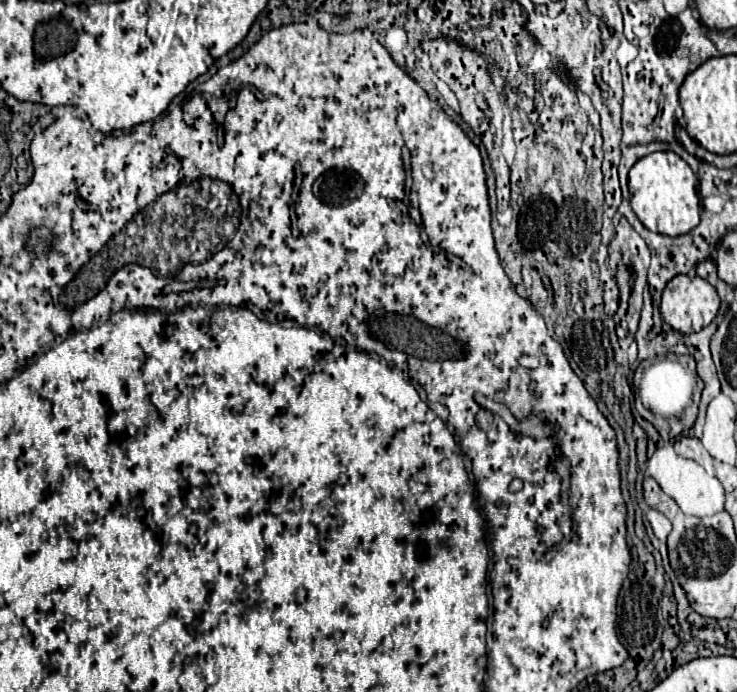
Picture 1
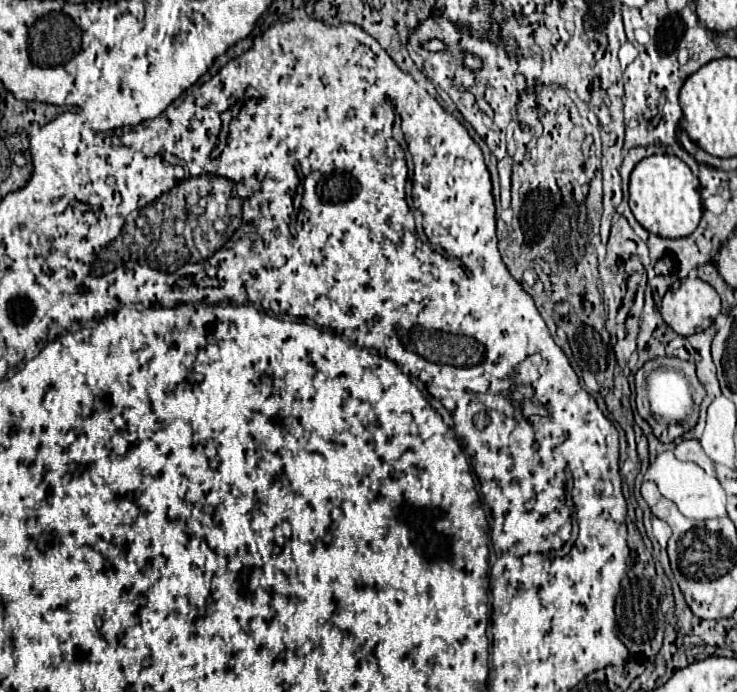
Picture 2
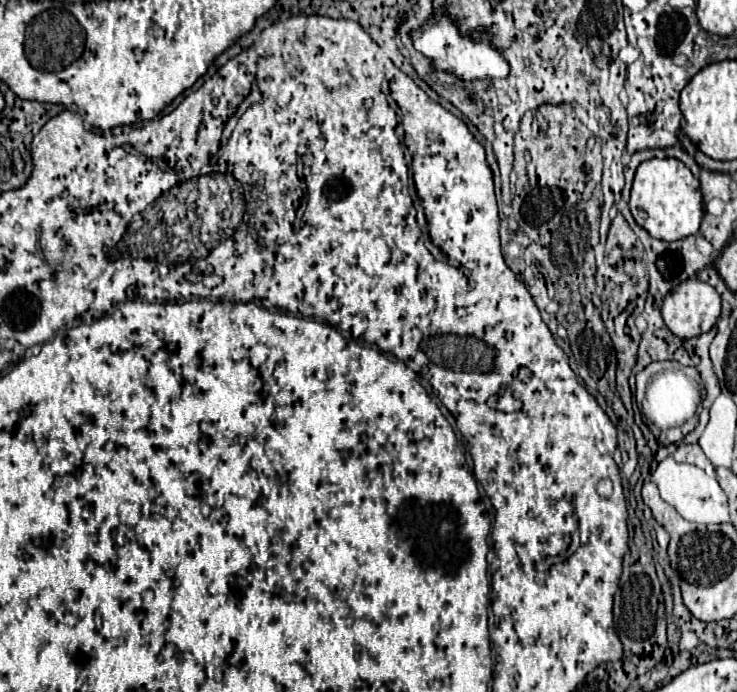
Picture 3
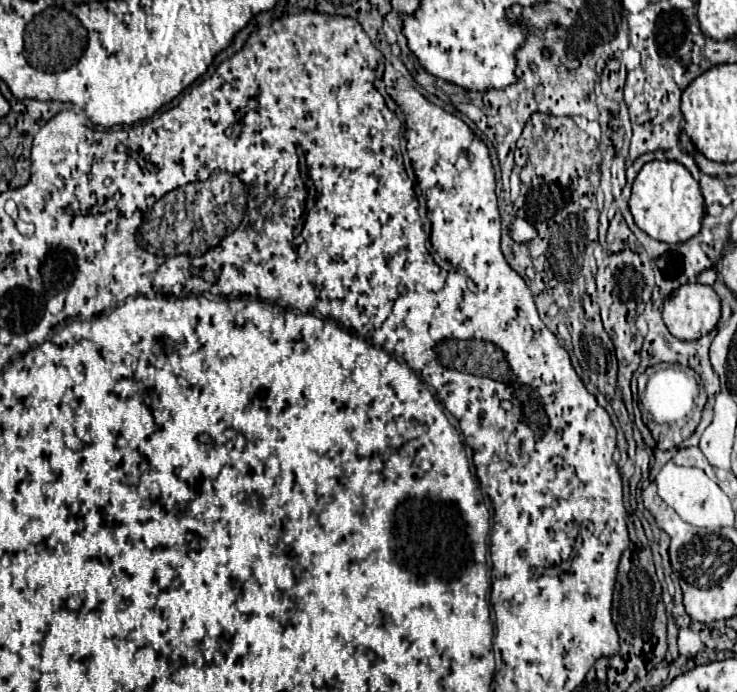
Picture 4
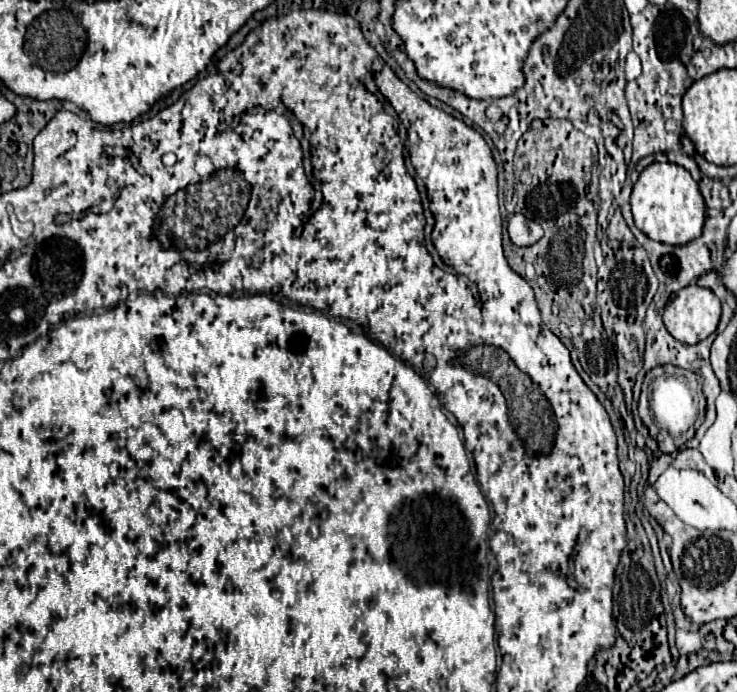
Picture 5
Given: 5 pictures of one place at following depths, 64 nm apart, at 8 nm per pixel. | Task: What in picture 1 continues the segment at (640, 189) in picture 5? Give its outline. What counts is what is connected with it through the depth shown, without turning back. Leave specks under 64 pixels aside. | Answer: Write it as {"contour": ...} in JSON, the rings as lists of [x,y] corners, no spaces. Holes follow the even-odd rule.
{"contour":[[[652,152],[640,158],[628,174],[630,204],[638,220],[652,232],[680,236],[690,232],[700,222],[700,196],[698,178],[692,168],[674,152]]]}

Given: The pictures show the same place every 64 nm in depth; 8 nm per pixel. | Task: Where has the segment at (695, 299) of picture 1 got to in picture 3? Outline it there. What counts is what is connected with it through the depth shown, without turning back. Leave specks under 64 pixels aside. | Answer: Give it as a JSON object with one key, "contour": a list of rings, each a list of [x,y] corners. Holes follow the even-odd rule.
{"contour":[[[688,278],[688,280],[680,282],[676,288],[672,288],[672,292],[666,294],[664,304],[662,304],[662,318],[664,318],[666,326],[678,338],[694,338],[694,336],[708,332],[716,324],[718,316],[720,316],[718,292],[710,284],[700,282],[698,278]]]}

